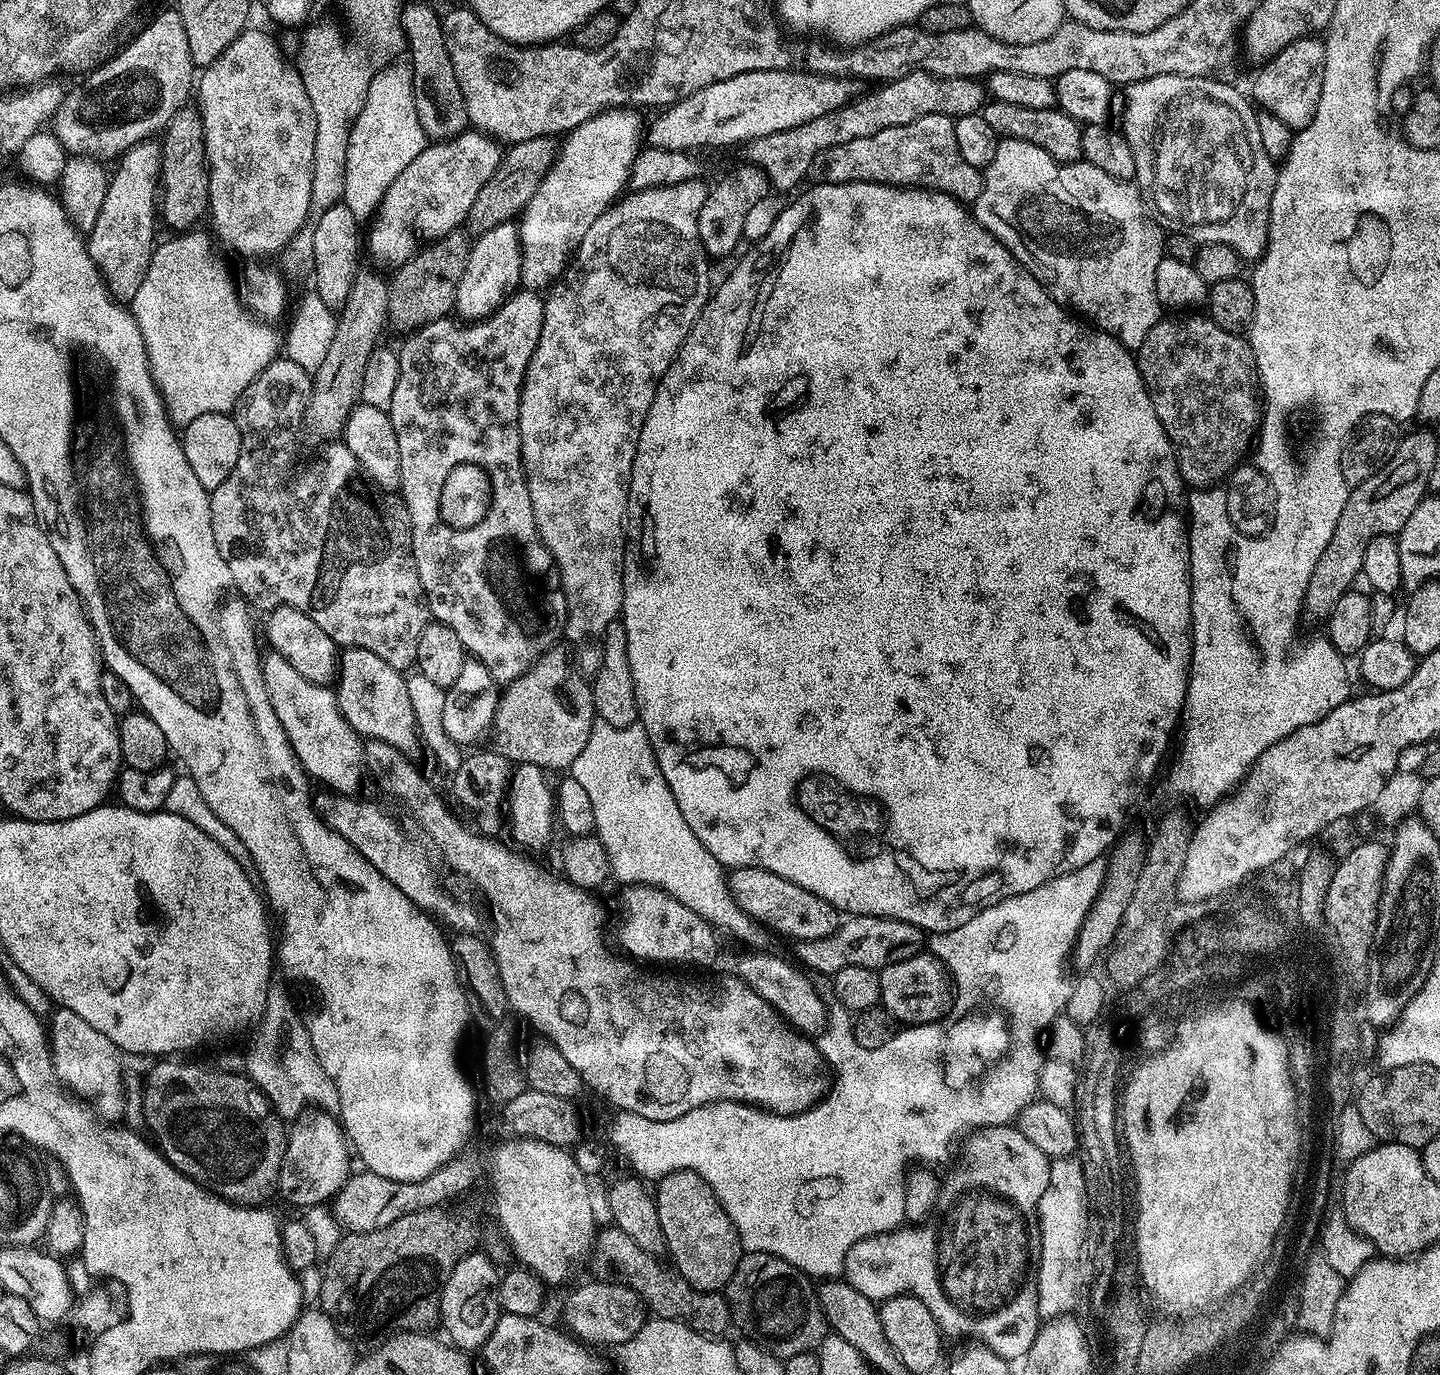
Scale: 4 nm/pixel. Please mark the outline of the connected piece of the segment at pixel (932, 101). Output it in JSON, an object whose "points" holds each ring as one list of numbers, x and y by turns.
{"points":[[911,72,897,80,881,83,877,88,880,88,877,92,864,97,861,95,830,114,822,114,822,118,810,118,810,122,802,122,802,126,794,126,794,130,782,130,751,141,747,145,747,159,766,173,773,189,788,194,800,179,808,176,819,152,842,146,842,142,854,142,854,138,870,138,870,134,878,134,878,130,886,130,890,126,906,126,906,122,914,122,930,114,953,118,974,114,980,112,986,103,985,85,979,79,966,76]]}

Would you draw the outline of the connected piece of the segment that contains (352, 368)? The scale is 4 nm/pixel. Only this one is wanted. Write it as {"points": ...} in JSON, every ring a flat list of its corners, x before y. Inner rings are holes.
{"points":[[357,271,344,307,339,309,330,350,322,366,311,377,312,393,308,399,306,424,312,427,316,436,339,437,350,414,361,403,362,374,366,374,366,362,370,362,370,354,378,346,379,340,376,339,388,324,388,285,387,279,382,280,372,272]]}

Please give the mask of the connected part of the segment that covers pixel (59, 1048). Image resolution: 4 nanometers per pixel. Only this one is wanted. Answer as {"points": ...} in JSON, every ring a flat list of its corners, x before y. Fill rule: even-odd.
{"points":[[57,1007,55,1011,51,1013,50,1047,56,1077,69,1093,75,1094,89,1105,101,1121,119,1121,124,1114,126,1072,124,1068,120,1069,121,1057,114,1042,110,1042,110,1038,106,1038,102,1030,94,1030,90,1022,78,1018,78,1014,74,1014,69,1008]]}

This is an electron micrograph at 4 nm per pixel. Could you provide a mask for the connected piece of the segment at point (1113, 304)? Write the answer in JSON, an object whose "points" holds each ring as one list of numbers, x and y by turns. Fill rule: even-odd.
{"points":[[1007,138,1001,139,998,151,994,153,994,162,990,162,990,166,983,169,983,173,982,194,978,194,978,198,974,201,974,215,979,224,986,230,990,230,990,234,997,236,1010,250,1010,254,1014,254,1016,261,1027,272,1034,274,1034,278,1044,285,1044,289,1065,308,1087,318,1103,332,1109,332,1125,348,1129,350,1140,348,1142,342,1146,342,1146,334,1150,334,1150,330,1154,330,1154,326,1162,318,1162,305,1158,300,1158,294,1155,293,1155,279,1158,264,1166,257,1166,232,1148,217,1150,208,1139,187,1126,180,1116,180,1110,174,1106,174,1106,170,1098,170,1098,166,1087,162,1062,164,1050,154,1046,154,1046,150,1042,150,1042,146,1034,146,1034,142]]}

